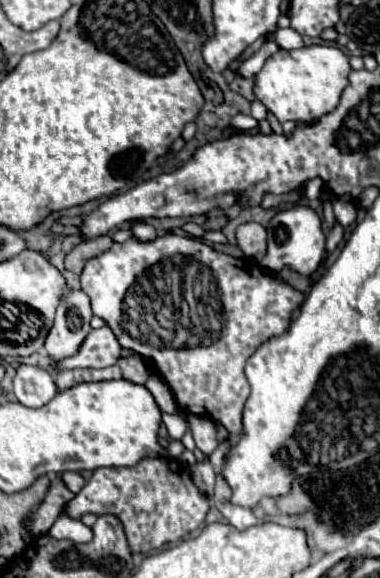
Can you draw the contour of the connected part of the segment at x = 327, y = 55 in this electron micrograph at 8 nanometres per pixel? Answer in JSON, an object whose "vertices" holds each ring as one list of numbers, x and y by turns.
{"vertices":[[304,45,300,49,278,49,270,55,264,67,254,77,254,95,264,103,280,123,296,121,310,123,330,113,348,83,350,63,338,47,328,45]]}

